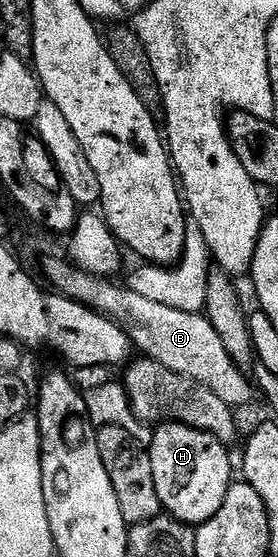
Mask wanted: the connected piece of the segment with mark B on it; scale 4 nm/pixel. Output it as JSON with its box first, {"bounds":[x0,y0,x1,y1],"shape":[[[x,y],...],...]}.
{"bounds":[131,303,252,407],"shape":[[[156,303],[144,305],[144,309],[136,309],[136,313],[140,313],[140,321],[131,323],[131,332],[138,341],[144,341],[145,347],[149,349],[147,352],[154,355],[161,365],[202,382],[205,388],[231,407],[251,403],[252,385],[244,374],[247,372],[227,353],[222,335],[215,330],[203,312],[183,313]]]}

